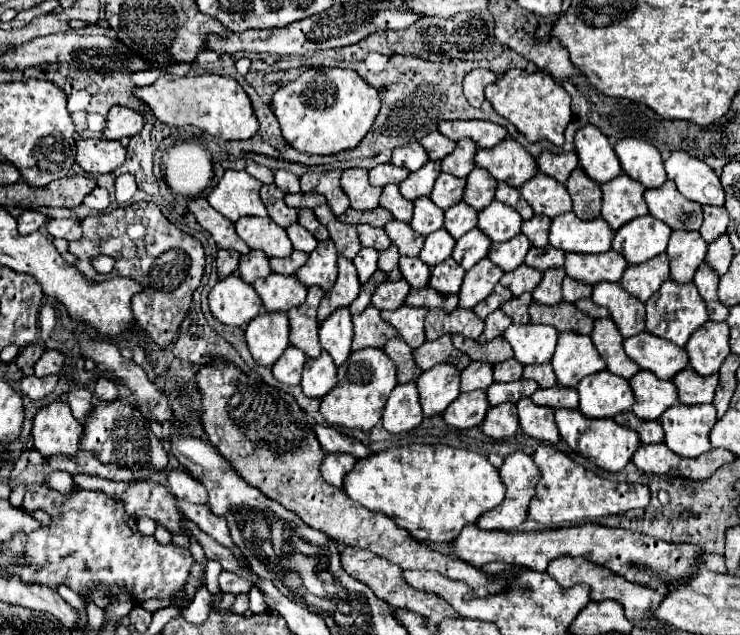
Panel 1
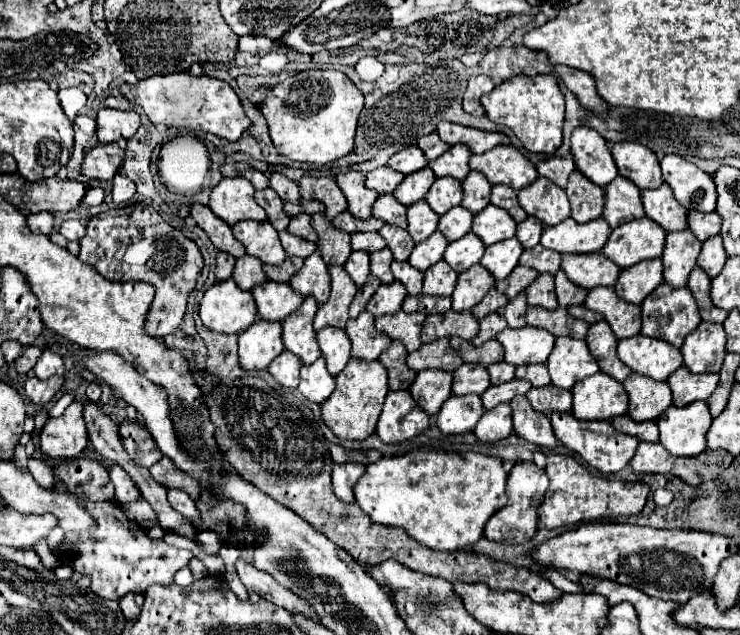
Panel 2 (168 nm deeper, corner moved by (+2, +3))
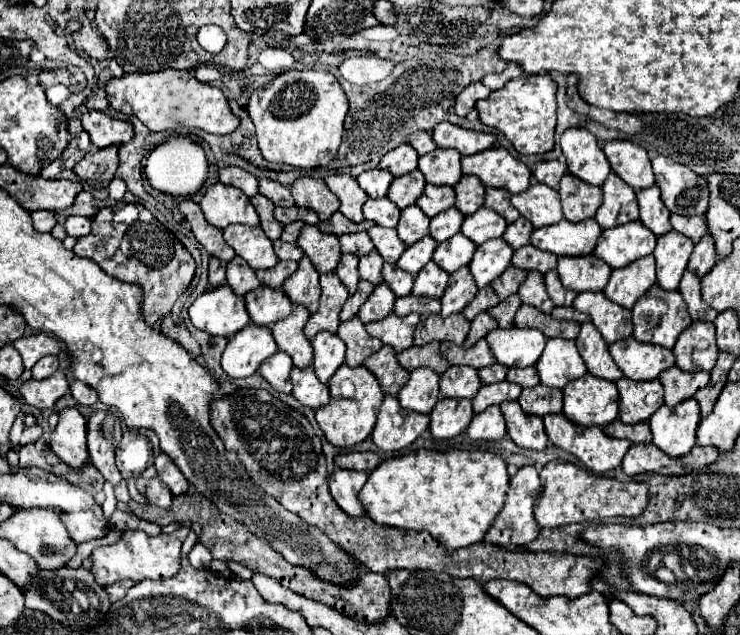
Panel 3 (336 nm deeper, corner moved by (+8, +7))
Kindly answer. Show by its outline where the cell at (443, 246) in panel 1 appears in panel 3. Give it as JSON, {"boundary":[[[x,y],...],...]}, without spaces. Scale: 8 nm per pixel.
{"boundary":[[[424,235],[420,241],[406,247],[406,251],[402,253],[402,257],[398,259],[396,265],[400,269],[408,271],[410,275],[416,275],[432,259],[434,249],[436,249],[436,241],[430,235]]]}

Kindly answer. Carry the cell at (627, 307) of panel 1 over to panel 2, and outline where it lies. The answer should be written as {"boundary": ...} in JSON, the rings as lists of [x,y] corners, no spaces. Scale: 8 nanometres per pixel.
{"boundary":[[[594,287],[584,301],[586,307],[604,315],[618,339],[626,339],[640,333],[642,309],[634,303],[620,299],[614,287]]]}

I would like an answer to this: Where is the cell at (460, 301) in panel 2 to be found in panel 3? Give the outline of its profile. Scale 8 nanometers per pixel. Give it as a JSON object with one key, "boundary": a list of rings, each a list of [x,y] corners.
{"boundary":[[[468,267],[458,269],[456,273],[450,275],[450,283],[446,287],[446,293],[442,295],[440,303],[442,303],[442,317],[448,317],[452,313],[460,313],[476,295],[478,287],[472,279],[472,273]]]}

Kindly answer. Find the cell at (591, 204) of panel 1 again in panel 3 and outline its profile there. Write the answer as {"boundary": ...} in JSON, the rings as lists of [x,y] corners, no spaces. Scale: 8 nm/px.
{"boundary":[[[566,173],[560,181],[560,199],[564,207],[564,219],[580,223],[594,217],[594,211],[602,205],[600,187],[578,181],[574,175]]]}

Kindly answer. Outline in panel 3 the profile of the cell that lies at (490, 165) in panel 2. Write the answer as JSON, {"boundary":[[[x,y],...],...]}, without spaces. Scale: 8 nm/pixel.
{"boundary":[[[490,147],[470,157],[462,157],[462,173],[476,175],[486,187],[522,193],[532,183],[530,169],[514,159],[504,147]]]}

